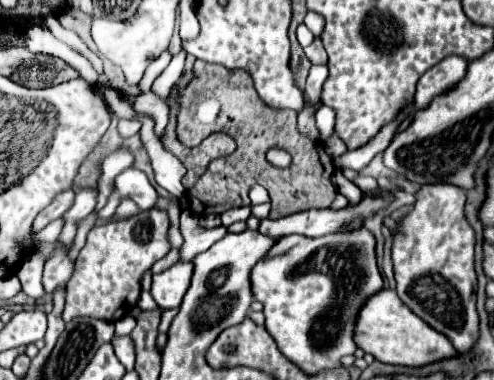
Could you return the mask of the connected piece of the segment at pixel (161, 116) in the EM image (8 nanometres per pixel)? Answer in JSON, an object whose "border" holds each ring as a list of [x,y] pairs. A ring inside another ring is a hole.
{"border":[[[150,90],[150,92],[144,92],[142,96],[138,96],[132,106],[134,106],[136,112],[152,116],[154,122],[156,122],[156,134],[162,136],[162,132],[168,124],[168,106],[166,106],[166,102]]]}

